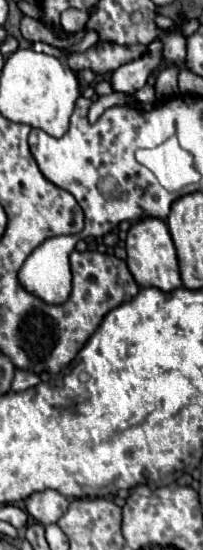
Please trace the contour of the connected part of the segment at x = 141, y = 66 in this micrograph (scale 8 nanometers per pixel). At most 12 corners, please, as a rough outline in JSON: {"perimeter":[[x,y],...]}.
{"perimeter":[[155,39],[139,59],[111,73],[113,89],[135,93],[163,61]]}

